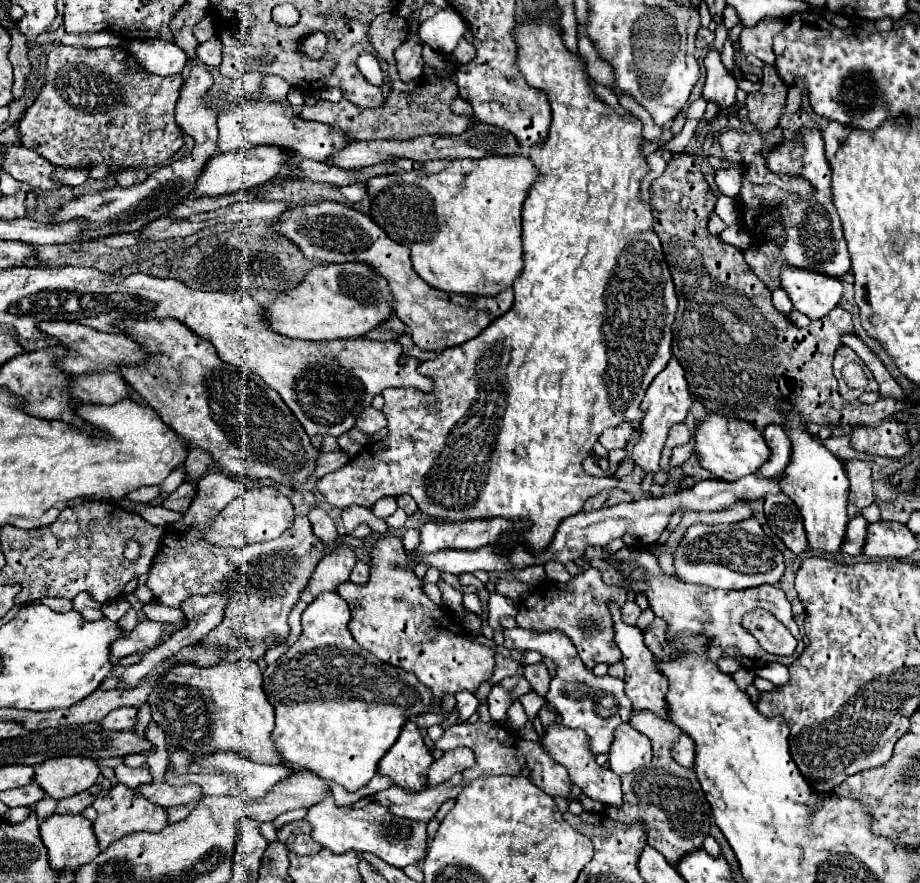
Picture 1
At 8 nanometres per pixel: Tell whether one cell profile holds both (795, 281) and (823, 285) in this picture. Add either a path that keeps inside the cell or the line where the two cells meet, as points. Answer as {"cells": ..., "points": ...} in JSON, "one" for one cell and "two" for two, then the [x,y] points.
{"cells":"one","points":[[809,284]]}

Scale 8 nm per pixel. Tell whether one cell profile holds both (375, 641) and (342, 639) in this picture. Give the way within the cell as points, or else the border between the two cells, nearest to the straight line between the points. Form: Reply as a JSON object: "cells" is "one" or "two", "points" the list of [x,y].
{"cells":"two","points":[[336,592],[349,604],[351,620],[348,628],[354,640],[365,651],[371,652],[382,662],[403,668],[417,677]]}

